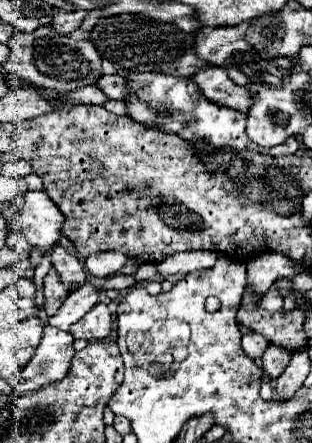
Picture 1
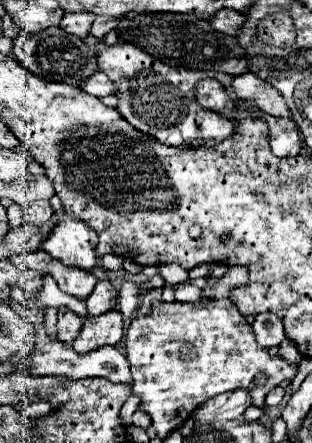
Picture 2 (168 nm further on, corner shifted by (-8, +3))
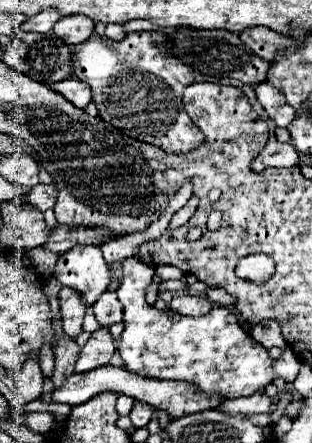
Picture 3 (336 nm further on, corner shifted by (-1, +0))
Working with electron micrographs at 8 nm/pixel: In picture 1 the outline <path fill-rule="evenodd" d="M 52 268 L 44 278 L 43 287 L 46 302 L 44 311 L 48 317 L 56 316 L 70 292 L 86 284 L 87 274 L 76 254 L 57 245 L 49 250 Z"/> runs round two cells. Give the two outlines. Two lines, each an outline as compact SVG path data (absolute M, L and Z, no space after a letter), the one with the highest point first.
M57 245L49 250L52 268L57 276L60 276L61 284L68 292L75 292L76 289L86 284L87 274L84 264L81 264L76 254L71 253L64 247Z
M51 268L43 281L44 294L46 302L44 304L44 311L48 317L56 316L59 312L61 305L64 304L64 300L67 300L68 289L64 288L64 284L61 284L60 276L57 276L56 272Z

